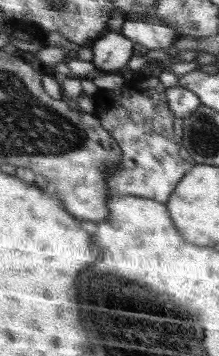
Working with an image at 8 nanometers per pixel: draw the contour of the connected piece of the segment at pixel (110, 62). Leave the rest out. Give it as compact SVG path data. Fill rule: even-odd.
M107 31L93 43L94 63L108 72L126 73L137 44L119 32Z

